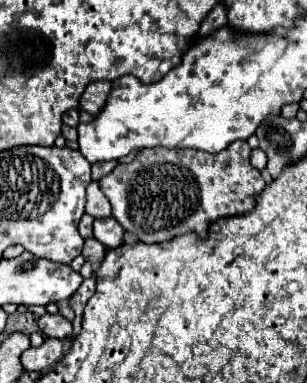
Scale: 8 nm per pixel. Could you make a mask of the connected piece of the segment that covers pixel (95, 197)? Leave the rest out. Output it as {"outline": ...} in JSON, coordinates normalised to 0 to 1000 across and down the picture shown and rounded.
{"outline":[[[300,473],[280,499],[280,556],[300,567],[352,567],[358,561],[358,525],[345,525],[345,514],[326,499],[313,473]]]}

